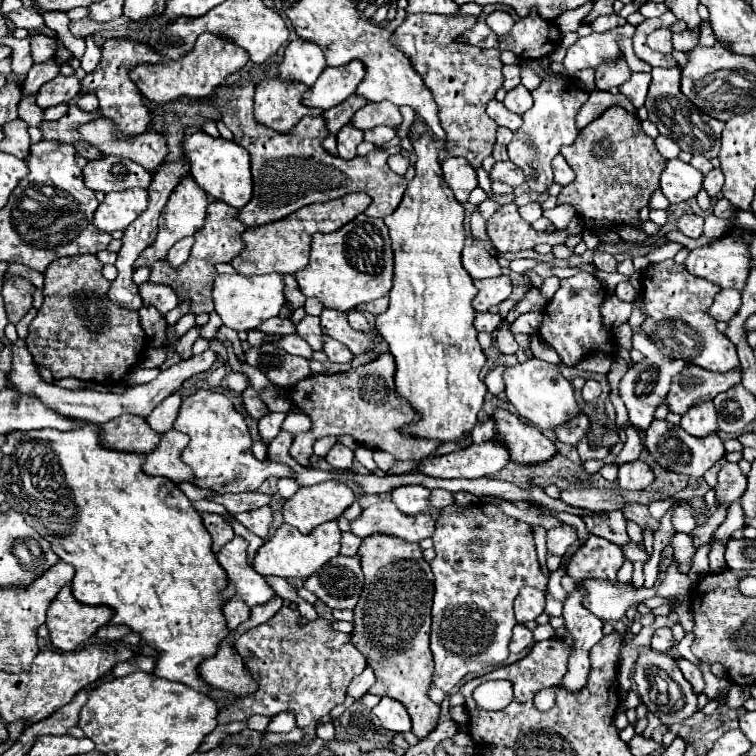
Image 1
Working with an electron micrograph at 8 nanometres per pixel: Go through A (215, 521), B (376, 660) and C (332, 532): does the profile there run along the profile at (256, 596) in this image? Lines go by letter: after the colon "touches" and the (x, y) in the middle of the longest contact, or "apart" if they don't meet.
A: touches (224, 545)
B: apart
C: touches (256, 571)

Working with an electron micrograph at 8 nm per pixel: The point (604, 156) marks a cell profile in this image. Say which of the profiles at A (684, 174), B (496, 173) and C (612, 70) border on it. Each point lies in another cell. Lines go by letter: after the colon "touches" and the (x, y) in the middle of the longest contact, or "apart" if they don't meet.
A: touches (660, 175)
B: apart
C: apart

